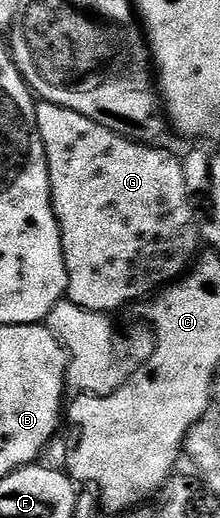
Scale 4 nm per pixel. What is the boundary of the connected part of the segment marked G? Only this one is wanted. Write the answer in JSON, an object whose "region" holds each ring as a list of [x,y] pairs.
{"region":[[[39,101],[37,103],[36,124],[40,128],[40,140],[44,144],[44,152],[50,169],[50,195],[54,201],[54,215],[62,233],[62,251],[68,272],[66,298],[69,302],[85,310],[93,310],[96,314],[109,315],[110,310],[118,310],[121,306],[136,301],[137,298],[145,299],[163,289],[167,284],[183,277],[188,267],[195,261],[199,253],[198,246],[200,247],[196,206],[192,201],[190,189],[186,187],[186,167],[183,159],[173,158],[166,150],[158,150],[162,148],[157,145],[133,142],[131,138],[125,138],[104,128],[104,124],[96,124],[96,120],[88,120],[88,116],[80,116],[80,112],[72,112],[68,108],[51,102]]]}

